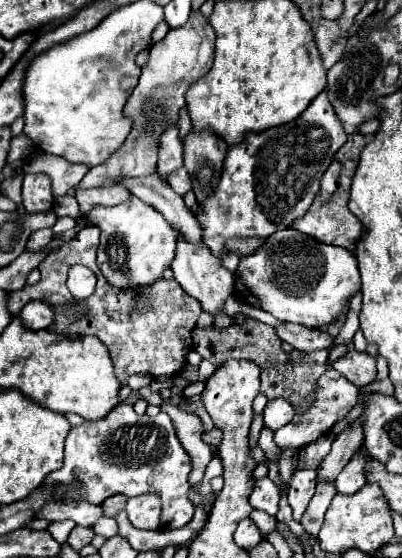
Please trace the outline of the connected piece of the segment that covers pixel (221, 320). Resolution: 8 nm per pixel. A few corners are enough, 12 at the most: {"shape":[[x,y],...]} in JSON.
{"shape":[[177,233],[171,269],[185,293],[215,313],[215,327],[233,293],[233,273],[207,245],[191,245]]}

